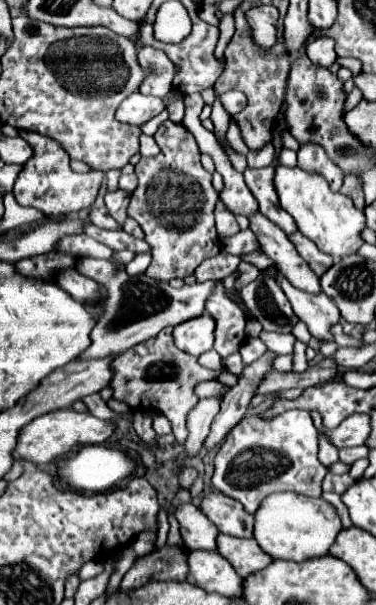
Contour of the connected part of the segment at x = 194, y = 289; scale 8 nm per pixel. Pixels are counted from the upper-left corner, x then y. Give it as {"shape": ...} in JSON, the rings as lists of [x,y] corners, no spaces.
{"shape":[[[83,259],[79,261],[79,271],[107,289],[103,313],[91,331],[91,347],[81,357],[107,357],[111,353],[123,353],[133,345],[155,337],[165,327],[175,327],[201,315],[205,311],[205,301],[217,285],[215,281],[205,281],[173,289],[169,283],[155,281],[147,275],[129,275],[125,269],[117,269],[111,261],[103,259]]]}

